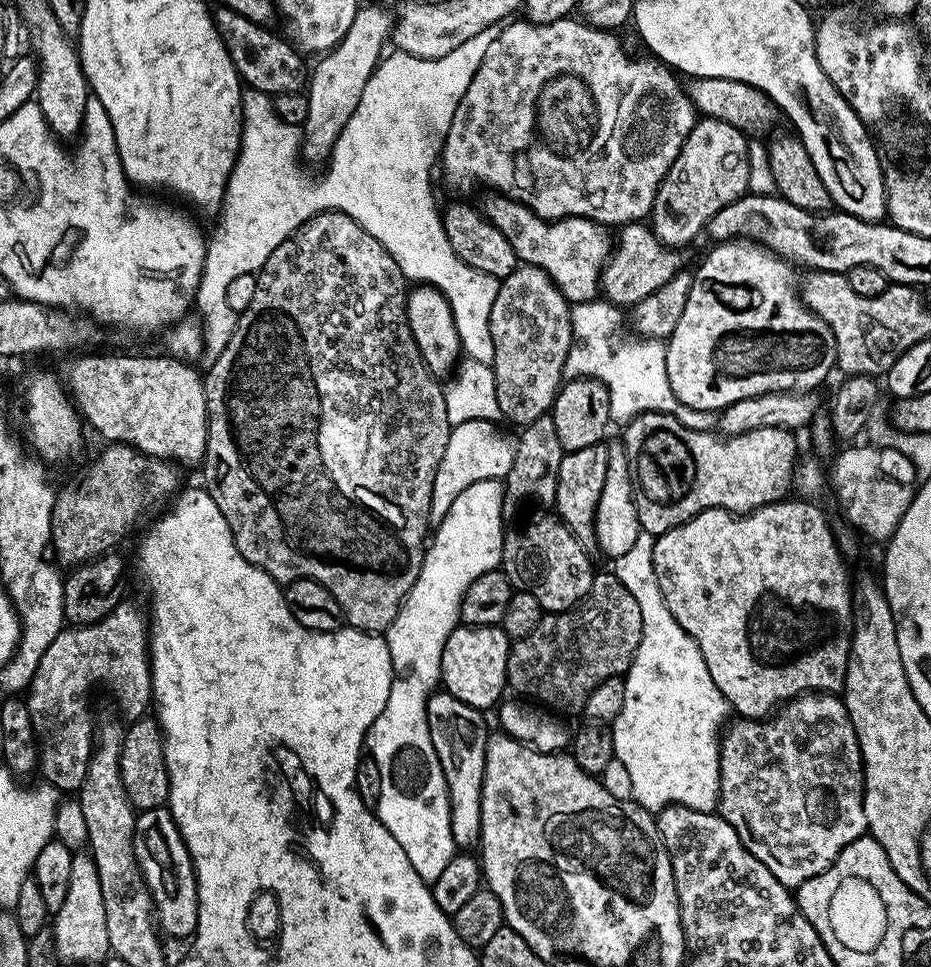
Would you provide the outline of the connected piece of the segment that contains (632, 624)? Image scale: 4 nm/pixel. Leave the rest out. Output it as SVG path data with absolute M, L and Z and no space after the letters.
M597 571L592 577L590 590L580 603L565 612L549 612L526 638L515 641L508 650L508 684L513 693L527 698L556 714L583 713L586 702L606 678L623 677L642 642L642 609L634 594L618 582L615 571Z

